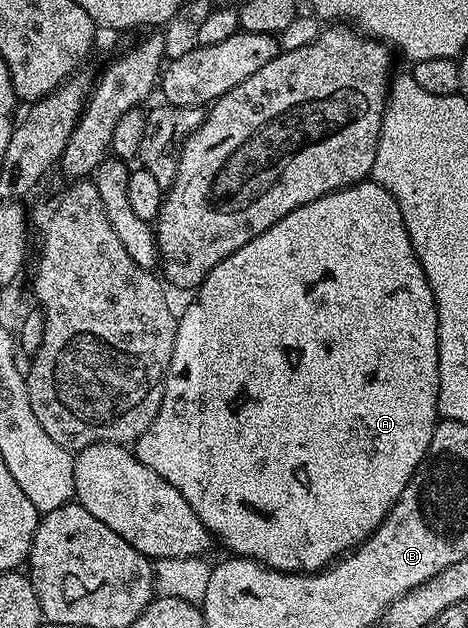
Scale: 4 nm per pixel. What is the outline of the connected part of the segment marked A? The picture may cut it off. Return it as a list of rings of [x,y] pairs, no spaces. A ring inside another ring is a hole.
[[[371,179],[359,181],[357,185],[339,189],[330,195],[322,195],[322,199],[314,199],[314,203],[306,203],[302,207],[290,211],[290,215],[286,215],[286,219],[278,219],[278,223],[274,223],[274,227],[270,227],[266,231],[262,231],[262,235],[250,239],[250,243],[246,243],[246,247],[238,247],[238,251],[234,251],[229,257],[222,259],[222,263],[218,263],[218,267],[209,271],[204,282],[195,290],[194,296],[196,298],[185,307],[184,314],[182,312],[179,314],[176,323],[174,351],[168,373],[164,376],[164,398],[158,407],[158,415],[154,419],[154,423],[150,423],[147,431],[134,442],[136,457],[142,463],[146,463],[146,467],[150,467],[150,471],[158,471],[158,475],[162,475],[162,479],[166,479],[166,483],[170,483],[170,487],[178,487],[182,499],[186,499],[186,503],[190,503],[194,515],[198,515],[198,519],[202,519],[208,532],[219,544],[221,541],[228,548],[229,554],[248,557],[252,561],[258,562],[259,565],[265,565],[267,569],[277,569],[283,573],[319,573],[320,570],[329,568],[333,561],[363,543],[384,522],[386,515],[395,507],[396,500],[402,495],[402,491],[406,491],[410,479],[416,473],[416,468],[428,456],[430,439],[438,424],[438,391],[440,390],[438,311],[436,310],[436,300],[430,291],[430,283],[426,279],[424,269],[418,263],[416,252],[410,243],[410,235],[404,226],[402,211],[398,211],[398,203],[394,199],[394,195],[390,195],[390,191],[386,191],[377,181]]]

